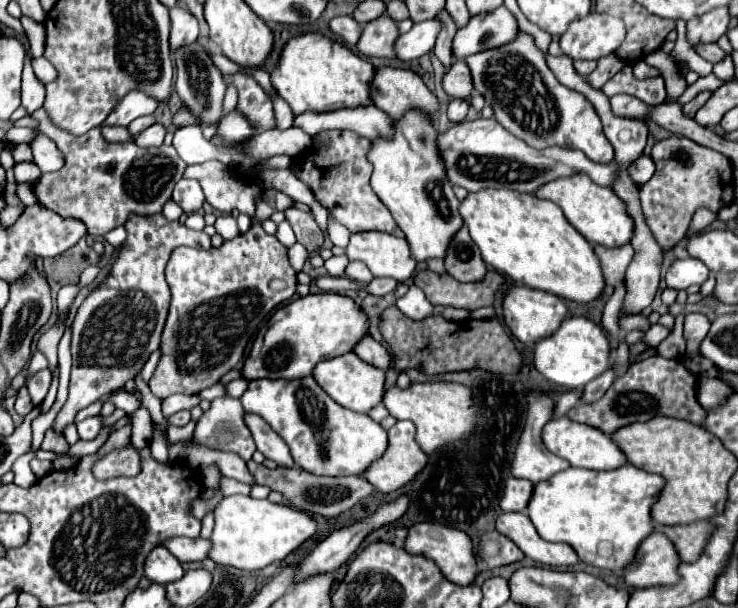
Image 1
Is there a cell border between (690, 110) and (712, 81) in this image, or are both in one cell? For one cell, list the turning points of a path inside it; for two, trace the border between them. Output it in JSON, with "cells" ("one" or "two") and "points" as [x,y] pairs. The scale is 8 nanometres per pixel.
{"cells":"two","points":[[683,106],[686,105],[686,103],[692,101],[692,99],[694,99],[694,97],[696,97],[698,93],[703,93],[704,91],[712,92]]}

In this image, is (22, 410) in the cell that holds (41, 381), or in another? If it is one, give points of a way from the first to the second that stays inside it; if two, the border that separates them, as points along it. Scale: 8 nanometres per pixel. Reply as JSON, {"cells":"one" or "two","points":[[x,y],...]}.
{"cells":"two","points":[[27,382],[31,402],[32,405],[35,407]]}

